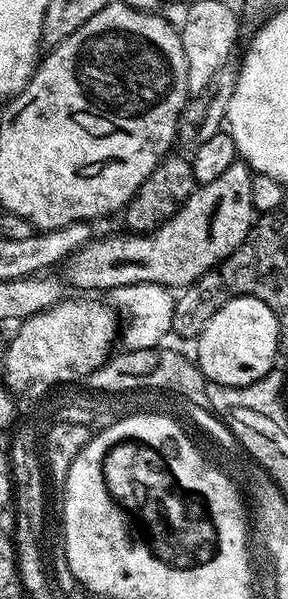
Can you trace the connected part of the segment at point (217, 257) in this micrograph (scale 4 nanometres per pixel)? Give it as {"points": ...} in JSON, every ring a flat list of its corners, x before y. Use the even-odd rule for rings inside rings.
{"points":[[237,162,214,182,201,184,184,205,162,226,143,234,109,234,82,246,62,265,67,283,88,294,104,294,109,289,138,283,163,284,180,290,221,264,248,236,257,215,252,177,247,164]]}

